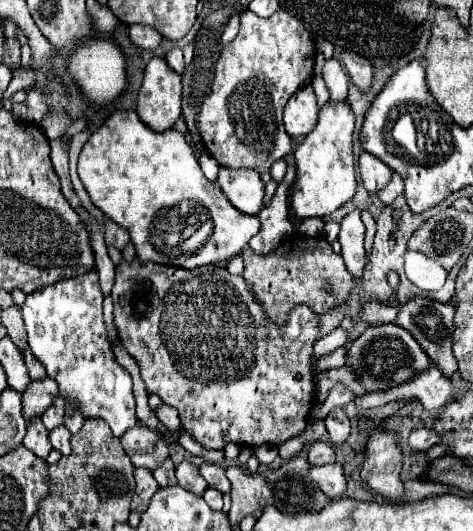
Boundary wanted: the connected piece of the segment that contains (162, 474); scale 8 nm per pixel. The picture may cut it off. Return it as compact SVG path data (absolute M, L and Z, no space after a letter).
M164 460L164 464L160 468L154 470L154 478L160 486L170 486L170 484L176 484L176 476L174 476L174 464L172 460Z

